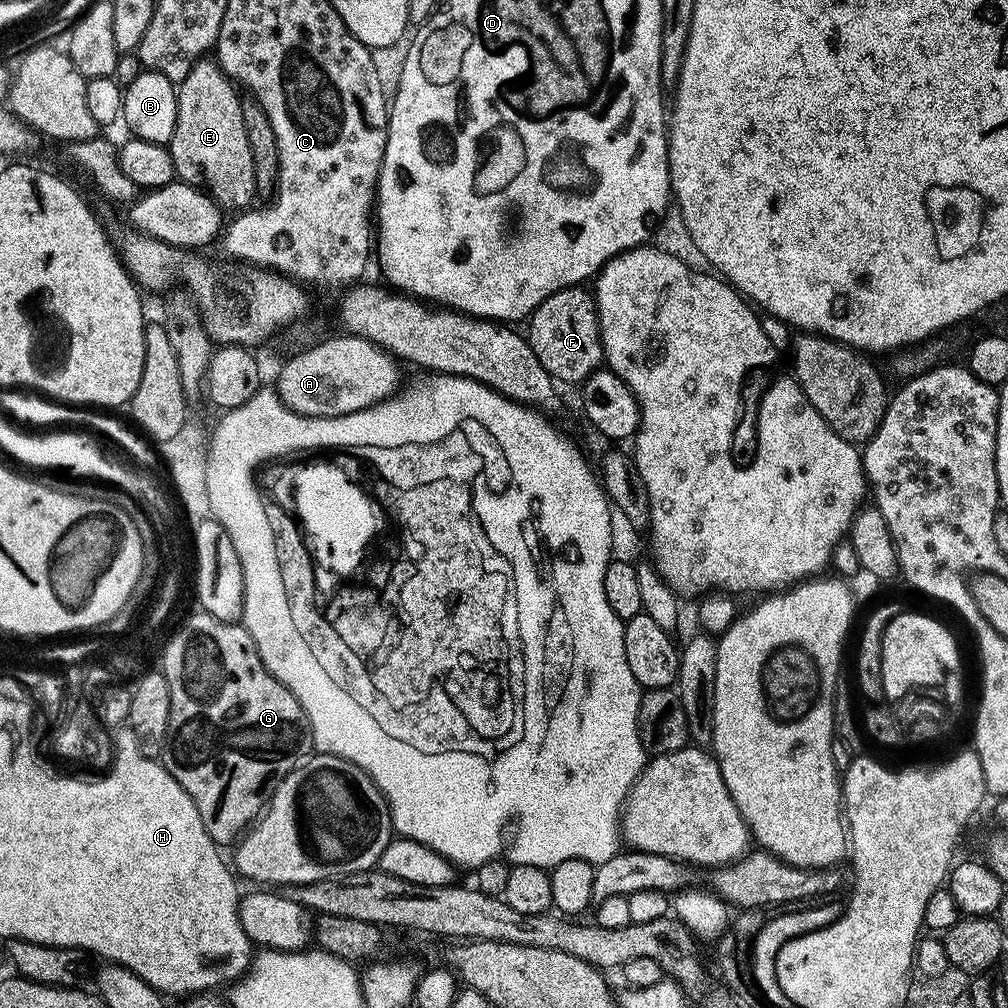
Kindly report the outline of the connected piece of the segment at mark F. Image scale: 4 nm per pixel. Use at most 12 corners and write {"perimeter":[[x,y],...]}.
{"perimeter":[[587,287],[546,298],[527,321],[549,376],[579,385],[604,344]]}

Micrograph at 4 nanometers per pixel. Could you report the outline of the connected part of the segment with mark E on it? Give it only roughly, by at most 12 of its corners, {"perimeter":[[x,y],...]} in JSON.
{"perimeter":[[215,59],[176,89],[166,145],[224,210],[257,199],[242,100]]}

